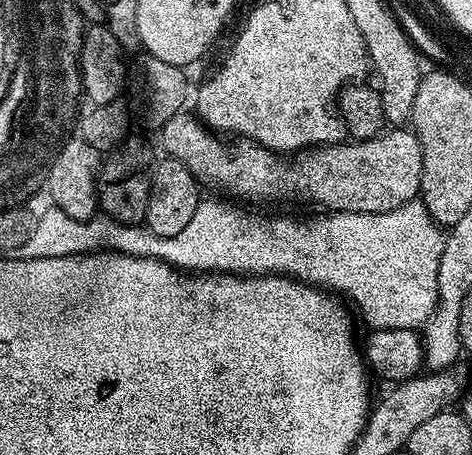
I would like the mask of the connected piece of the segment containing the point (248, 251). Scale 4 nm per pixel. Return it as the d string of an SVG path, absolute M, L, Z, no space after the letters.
M416 198L405 202L401 206L397 206L397 210L389 210L388 212L337 212L334 214L319 214L316 220L266 220L263 216L250 216L247 212L241 212L237 208L233 208L226 199L223 200L207 200L200 199L197 206L197 214L193 214L193 222L189 222L189 226L185 226L185 230L181 230L175 236L158 236L153 234L150 228L140 226L138 224L123 224L119 220L106 214L96 214L89 220L78 220L77 218L69 218L69 214L65 214L65 210L49 214L47 217L42 217L39 221L39 228L35 228L30 239L18 248L18 255L22 258L61 258L62 256L80 256L86 252L124 252L130 256L152 256L154 260L160 260L166 264L172 264L184 272L192 274L242 274L244 276L262 276L264 274L278 274L280 276L290 276L296 280L301 280L305 284L314 284L316 288L324 289L332 294L338 294L344 301L355 303L354 311L360 312L363 315L363 320L372 329L377 328L414 328L422 329L429 317L435 313L435 309L439 306L439 291L437 290L437 266L441 266L441 250L445 239L445 232L440 225L435 223L435 220L429 214L429 210L425 210L422 199Z

